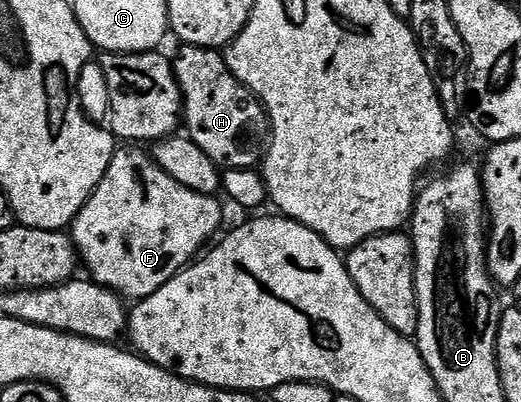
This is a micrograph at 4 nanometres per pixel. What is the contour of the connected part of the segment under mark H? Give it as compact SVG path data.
M205 46L180 47L177 58L172 59L173 74L177 78L177 83L181 89L181 101L183 103L183 126L187 131L187 137L211 160L216 162L218 167L228 169L253 168L262 161L267 149L267 139L271 133L269 116L265 112L265 107L243 83L239 81L229 70L224 57L217 50L209 50Z

